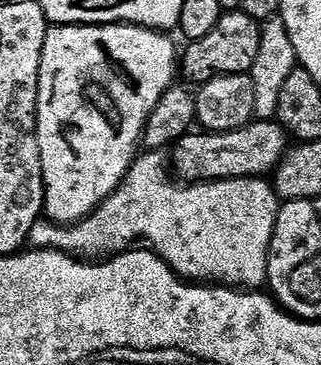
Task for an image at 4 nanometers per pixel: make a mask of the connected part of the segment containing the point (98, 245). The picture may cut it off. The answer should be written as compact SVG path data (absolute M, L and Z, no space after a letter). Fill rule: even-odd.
M165 151L141 153L120 187L93 214L66 227L38 221L28 234L28 242L35 249L60 250L81 260L112 258L144 243L172 271L193 284L259 291L268 280L268 253L282 205L273 183L239 178L168 186L168 174L170 178Z

